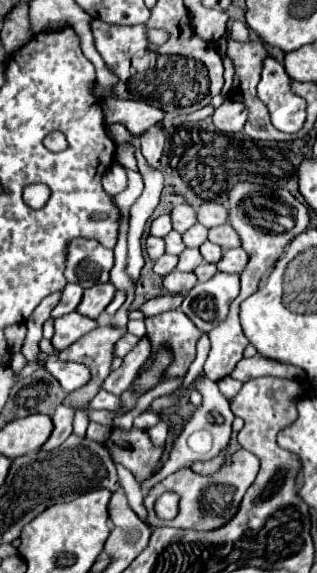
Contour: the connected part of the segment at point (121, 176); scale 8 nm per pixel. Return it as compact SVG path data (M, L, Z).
M110 166L108 172L102 176L102 184L106 192L118 194L122 192L122 188L126 188L126 172L120 166Z

